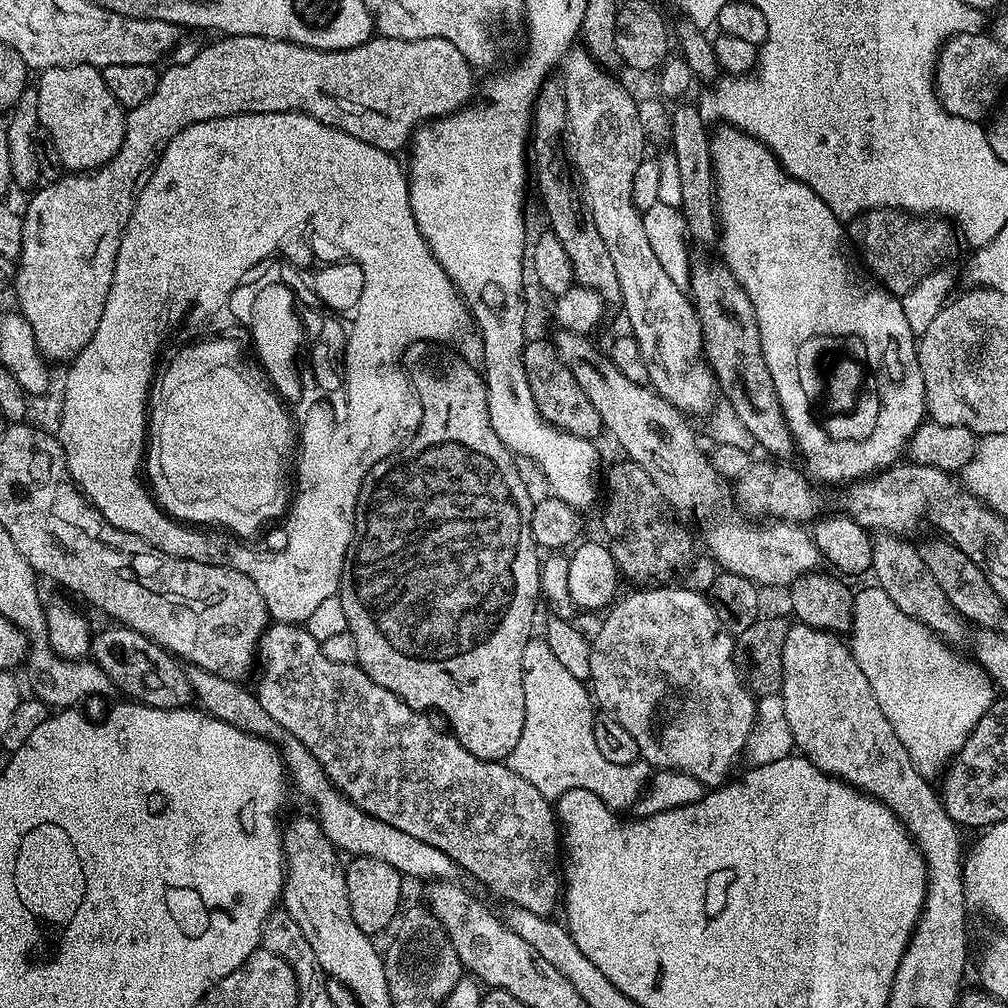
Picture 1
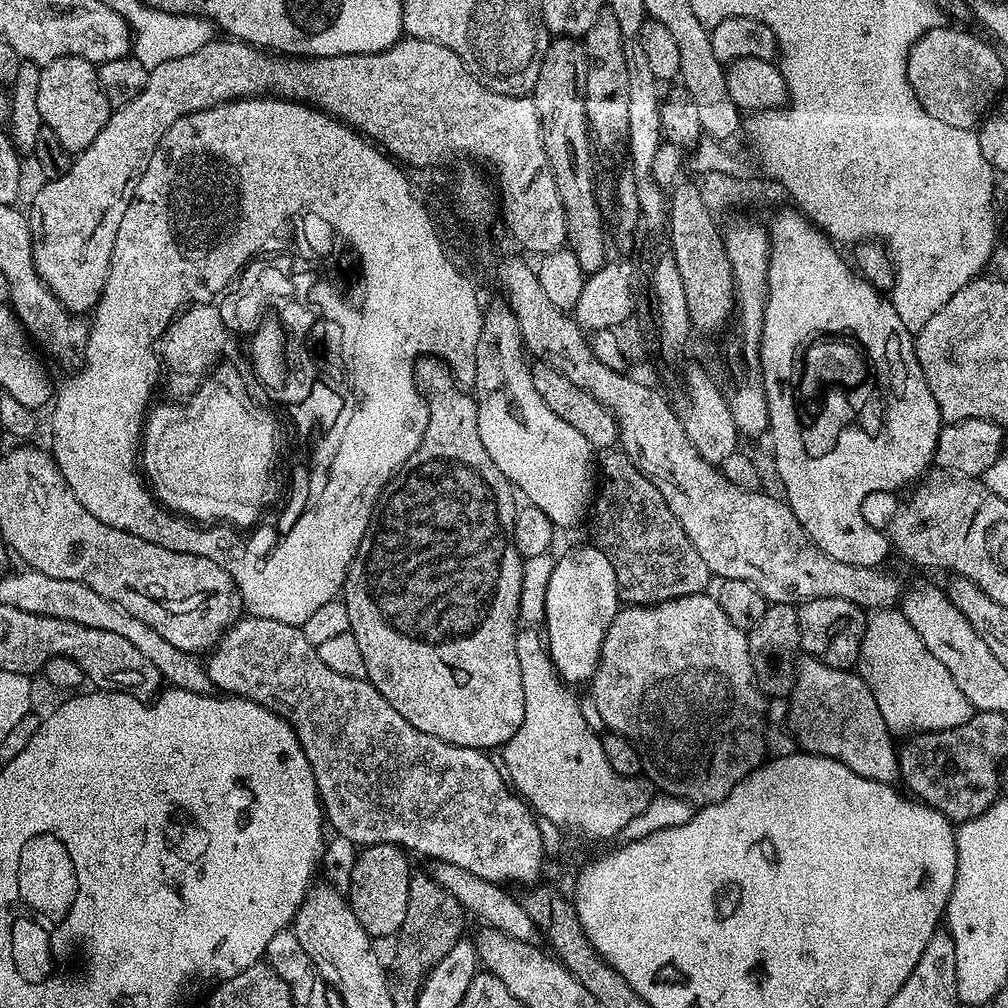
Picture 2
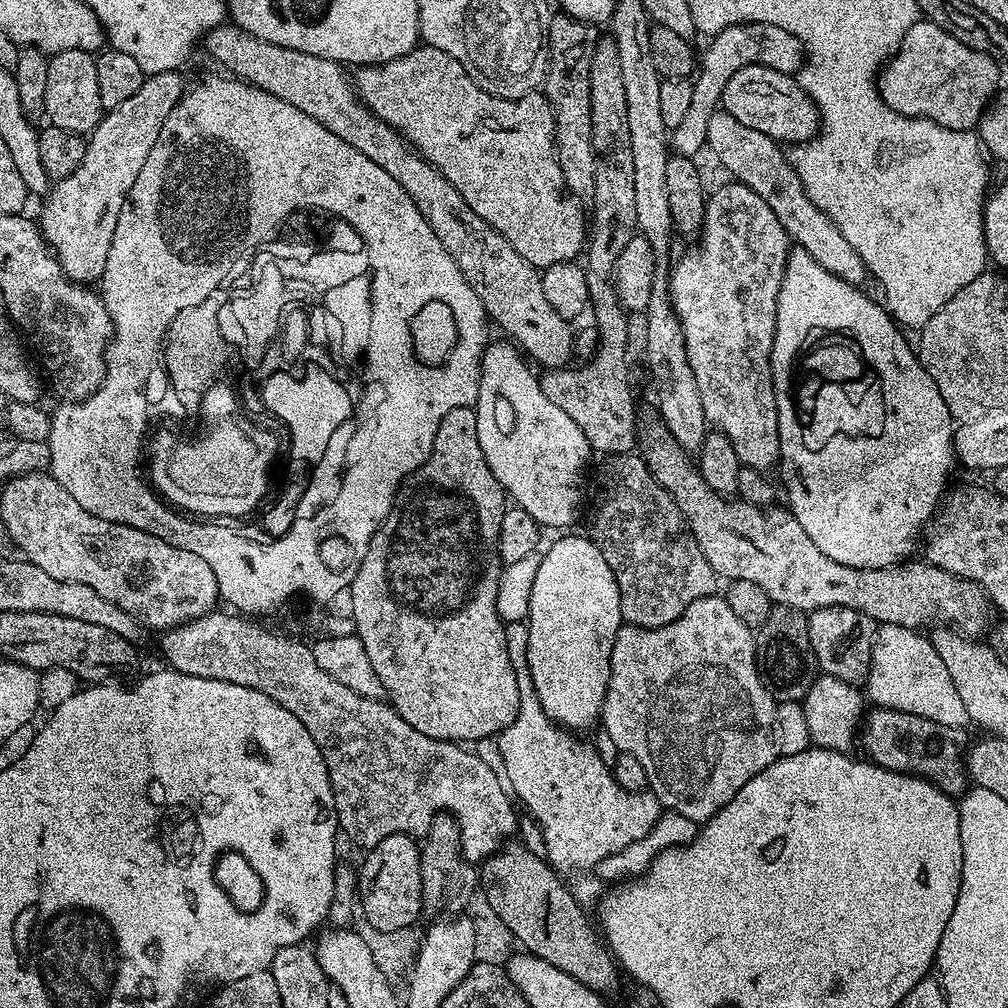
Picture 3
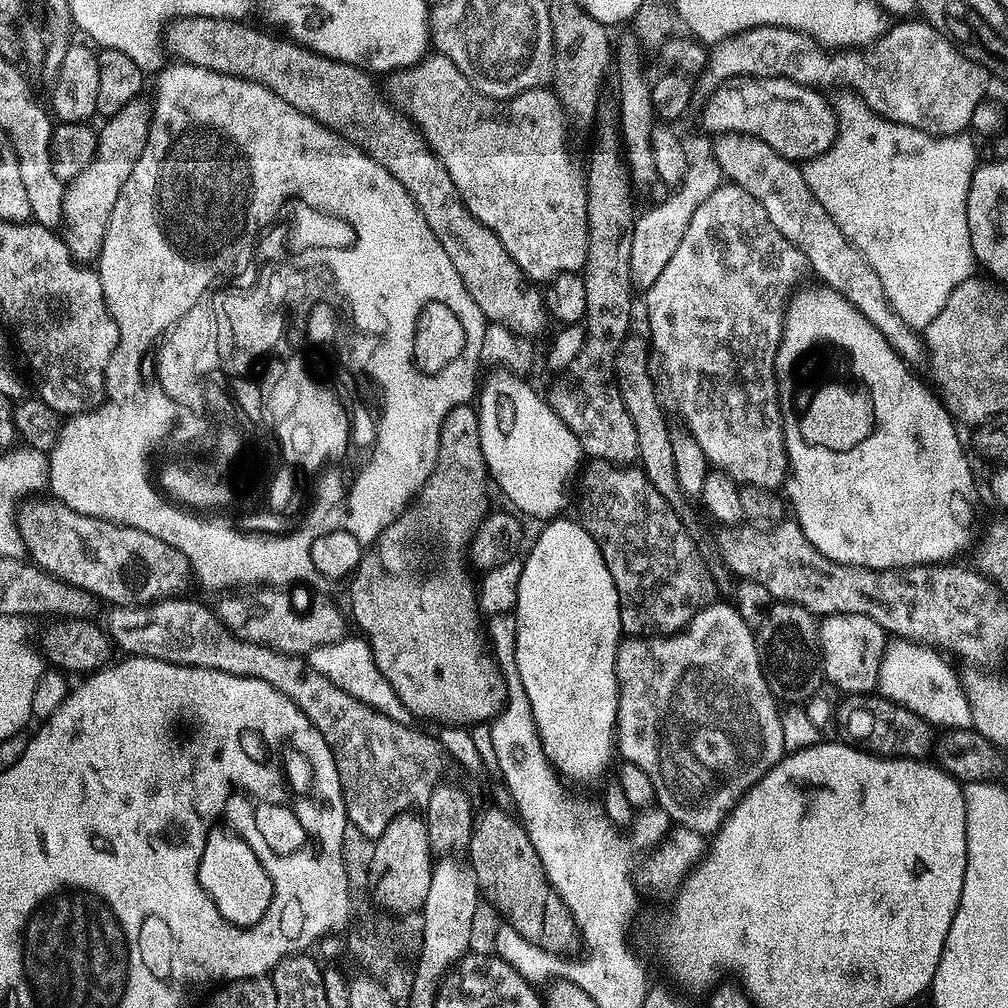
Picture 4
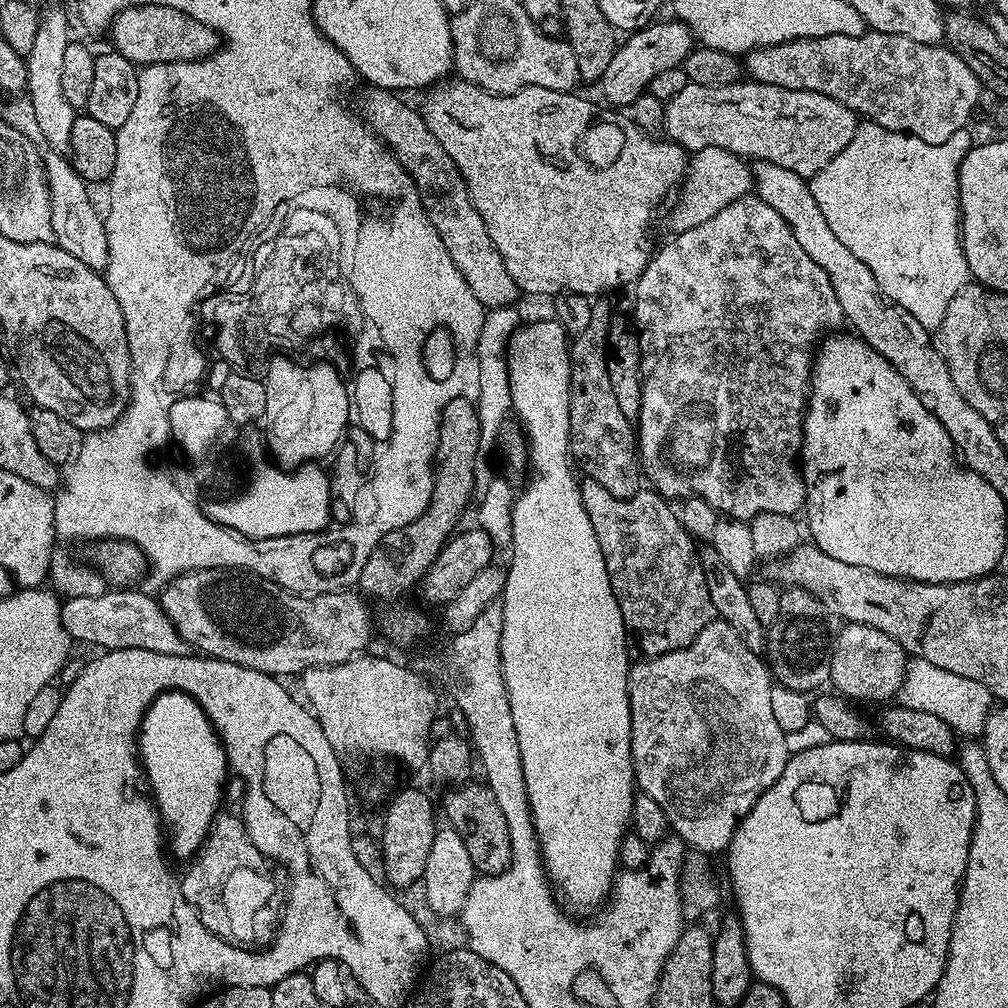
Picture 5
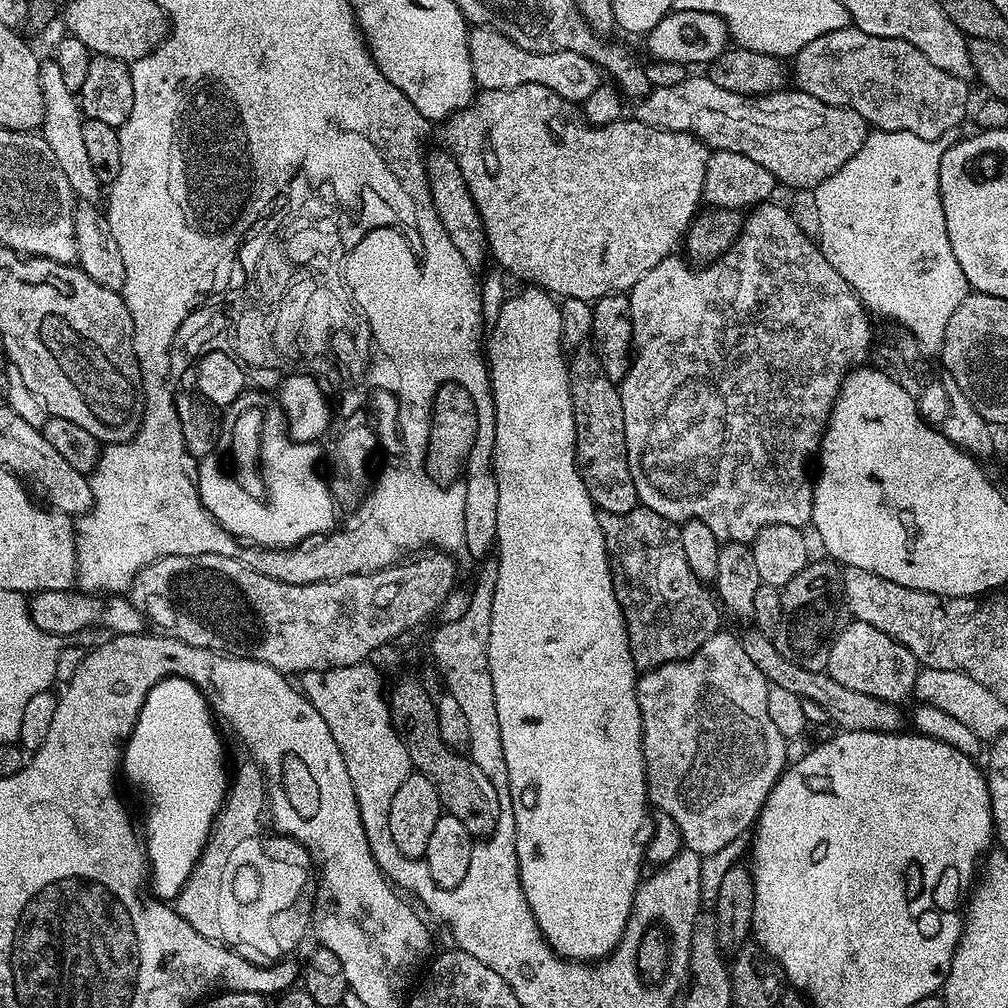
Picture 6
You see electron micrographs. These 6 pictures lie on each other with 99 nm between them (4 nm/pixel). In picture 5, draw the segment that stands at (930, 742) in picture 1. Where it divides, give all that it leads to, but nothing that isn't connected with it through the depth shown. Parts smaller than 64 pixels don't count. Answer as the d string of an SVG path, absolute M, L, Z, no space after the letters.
M919 658L909 659L898 700L910 710L926 710L926 714L942 718L942 722L949 724L953 733L960 735L961 732L964 738L983 737L986 718L994 707L992 692L986 690L982 682L974 682L974 678L966 678L950 670L942 670L942 666L934 666L934 662Z

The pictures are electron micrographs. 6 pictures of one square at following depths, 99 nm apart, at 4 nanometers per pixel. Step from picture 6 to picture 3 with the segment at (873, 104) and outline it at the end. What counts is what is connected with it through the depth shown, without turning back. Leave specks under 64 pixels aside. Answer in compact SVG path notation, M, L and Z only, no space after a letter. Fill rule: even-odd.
M921 18L914 26L910 26L899 48L881 67L878 73L880 96L888 106L903 116L918 116L922 120L933 120L943 128L966 132L979 125L984 109L1001 87L1000 68L996 64L999 64L997 57L989 56L986 52L970 50L970 46L963 44L956 35L946 34L942 26ZM766 22L753 24L731 24L726 30L715 33L705 50L704 56L699 57L698 71L694 76L693 93L690 110L686 118L670 132L670 148L675 155L693 156L703 146L707 145L706 126L710 124L710 114L718 110L718 105L724 99L726 82L738 74L746 66L766 66L770 70L778 70L789 74L799 73L806 63L804 45L790 30L782 30L782 26L774 26Z

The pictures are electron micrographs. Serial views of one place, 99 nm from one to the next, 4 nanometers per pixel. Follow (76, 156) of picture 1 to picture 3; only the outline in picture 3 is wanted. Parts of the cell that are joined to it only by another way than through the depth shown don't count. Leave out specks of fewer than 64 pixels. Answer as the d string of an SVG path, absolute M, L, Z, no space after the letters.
M62 50L49 59L46 74L46 106L44 116L54 128L67 132L91 134L104 115L102 98L98 98L98 70L96 56L82 50Z

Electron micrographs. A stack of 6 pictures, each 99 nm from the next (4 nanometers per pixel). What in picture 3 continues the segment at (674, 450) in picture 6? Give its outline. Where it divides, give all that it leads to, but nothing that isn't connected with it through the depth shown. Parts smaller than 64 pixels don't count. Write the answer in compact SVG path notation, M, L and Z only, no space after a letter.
M735 182L722 186L721 189L713 191L707 197L704 206L704 226L700 230L698 237L700 245L692 248L680 261L675 261L670 272L670 295L672 297L672 311L680 320L680 329L684 335L684 349L686 358L690 364L690 370L694 374L694 382L698 386L698 394L702 398L702 410L705 421L713 429L723 432L726 438L734 446L734 454L738 454L741 465L745 468L758 468L761 470L775 469L780 459L780 435L778 434L778 410L776 409L776 399L774 398L774 386L772 385L772 367L770 366L770 354L772 353L772 343L774 342L774 330L776 329L776 311L778 310L778 290L782 286L784 277L784 267L788 261L790 251L790 237L787 230L778 222L774 210L766 206L754 190L750 190L744 184Z

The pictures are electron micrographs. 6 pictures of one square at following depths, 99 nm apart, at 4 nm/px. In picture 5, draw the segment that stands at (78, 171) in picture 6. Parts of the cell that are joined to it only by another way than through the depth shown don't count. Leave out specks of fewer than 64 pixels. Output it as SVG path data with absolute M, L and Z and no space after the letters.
M60 8L45 11L40 18L38 34L34 36L34 50L25 59L26 95L30 106L34 106L34 114L38 126L42 129L43 143L51 151L61 154L70 149L70 130L74 130L77 109L66 102L66 93L62 91L62 66L64 64L66 46L70 43L68 36L68 16Z

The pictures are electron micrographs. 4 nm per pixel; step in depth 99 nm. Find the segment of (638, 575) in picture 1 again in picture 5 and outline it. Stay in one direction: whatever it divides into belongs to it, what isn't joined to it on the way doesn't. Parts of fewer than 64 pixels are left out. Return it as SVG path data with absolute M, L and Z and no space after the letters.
M581 479L579 486L582 494L582 506L586 510L586 514L590 514L590 526L594 526L594 534L598 538L598 546L602 546L602 558L606 562L610 586L614 590L614 598L618 602L618 606L622 610L624 627L631 643L634 645L635 651L637 648L640 651L639 655L647 658L649 656L661 656L667 652L690 646L690 642L694 642L694 638L698 638L698 634L702 634L702 630L707 624L717 619L717 615L714 610L714 602L710 602L710 590L706 590L706 574L700 565L697 541L684 528L684 523L680 520L677 509L675 507L672 509L668 505L671 503L655 490L641 490L628 498L614 498L614 494L610 494L610 490L602 490L602 486L598 486L598 482L593 480Z

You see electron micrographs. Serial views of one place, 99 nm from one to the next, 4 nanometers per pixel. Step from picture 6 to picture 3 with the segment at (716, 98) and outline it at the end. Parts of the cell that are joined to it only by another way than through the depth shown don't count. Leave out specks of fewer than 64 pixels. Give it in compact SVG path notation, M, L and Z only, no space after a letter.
M755 64L738 70L738 74L726 82L722 108L734 114L742 126L762 130L762 134L771 140L788 146L803 144L820 131L820 111L816 103L801 90L799 83L789 73L770 70L766 66Z

